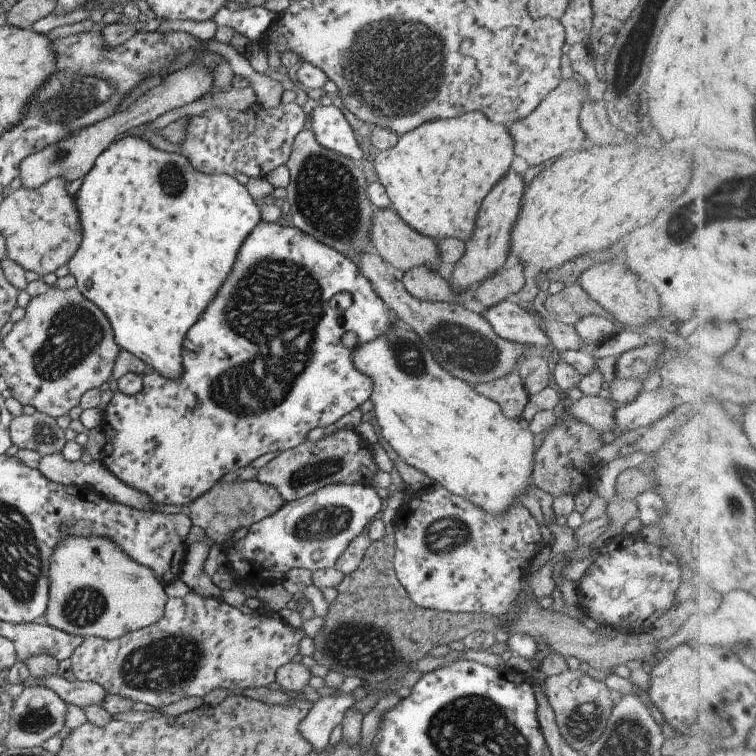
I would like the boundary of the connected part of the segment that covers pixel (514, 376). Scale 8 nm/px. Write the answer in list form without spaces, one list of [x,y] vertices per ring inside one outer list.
[[[516,370],[491,382],[477,382],[473,389],[480,395],[497,403],[503,416],[519,419],[528,401],[523,383]]]

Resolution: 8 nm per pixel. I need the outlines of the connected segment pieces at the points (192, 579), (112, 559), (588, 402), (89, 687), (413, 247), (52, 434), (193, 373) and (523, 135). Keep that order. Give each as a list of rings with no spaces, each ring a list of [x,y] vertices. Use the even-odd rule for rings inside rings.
[[[206,538],[205,541],[197,541],[186,549],[181,572],[178,578],[191,590],[202,597],[220,598],[220,590],[213,584],[210,576],[203,573],[203,561],[213,541]]]
[[[68,533],[58,544],[55,543],[47,574],[48,595],[41,621],[67,634],[111,640],[153,624],[163,616],[167,595],[153,571],[131,560],[115,541],[105,535],[75,536]]]
[[[595,394],[589,397],[582,396],[577,402],[573,402],[569,413],[589,425],[595,432],[602,433],[613,426],[615,407]]]
[[[58,674],[44,677],[31,677],[29,675],[23,685],[27,686],[33,683],[41,683],[49,687],[67,705],[75,705],[80,708],[89,705],[101,707],[107,694],[97,683],[77,680],[70,682],[61,678]]]
[[[373,208],[368,216],[368,242],[375,252],[393,268],[406,271],[415,265],[427,265],[437,271],[439,264],[436,242],[407,226],[392,208]]]
[[[39,411],[12,417],[8,435],[18,450],[35,450],[40,455],[59,453],[66,443],[55,419]]]
[[[259,219],[258,223],[247,234],[246,239],[241,242],[239,250],[235,255],[234,263],[223,282],[216,290],[210,303],[203,312],[195,319],[193,325],[185,333],[180,350],[180,361],[182,366],[181,377],[176,379],[160,377],[157,373],[146,368],[139,376],[142,378],[142,389],[134,395],[123,395],[118,390],[112,394],[102,412],[100,428],[104,436],[104,445],[101,449],[99,460],[105,468],[118,478],[123,484],[145,493],[151,503],[156,504],[189,504],[192,500],[207,492],[221,476],[227,472],[240,472],[245,466],[251,464],[255,458],[263,456],[266,452],[275,450],[287,450],[296,447],[305,441],[305,436],[313,428],[327,428],[339,420],[343,414],[358,408],[361,403],[368,400],[370,395],[370,378],[361,374],[353,368],[350,358],[352,355],[341,343],[341,336],[345,332],[353,332],[358,343],[370,341],[372,338],[386,333],[396,318],[389,307],[375,294],[369,281],[361,276],[353,260],[338,253],[334,248],[319,242],[319,239],[301,232],[295,227],[283,227],[277,223]],[[336,292],[349,292],[352,304],[347,310],[339,312],[337,308],[329,308],[327,300]]]
[[[561,79],[525,118],[513,122],[509,134],[513,141],[515,156],[525,160],[527,166],[533,168],[581,150],[584,134],[579,127],[578,116],[585,98],[584,92],[585,88],[574,79]]]

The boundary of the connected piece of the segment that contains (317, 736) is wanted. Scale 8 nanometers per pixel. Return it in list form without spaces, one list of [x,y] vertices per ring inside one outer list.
[[[348,693],[319,697],[319,700],[300,720],[299,736],[302,736],[311,748],[322,749],[328,744],[329,734],[333,727],[341,723],[345,710],[353,704],[352,697]]]

